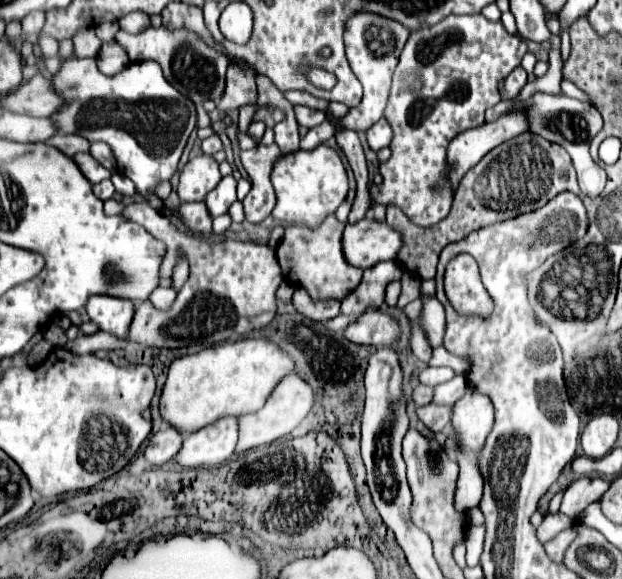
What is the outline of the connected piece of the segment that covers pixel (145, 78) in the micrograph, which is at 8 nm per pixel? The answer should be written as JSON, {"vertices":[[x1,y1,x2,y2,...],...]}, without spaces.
{"vertices":[[68,59,68,61,62,61,58,73,52,77,52,83,58,89,58,93,66,97,66,105,62,105,62,109,58,109,58,113,54,113,54,117,50,119,54,121,54,125,58,125,58,131,76,133,76,135,80,133,88,141,104,141,106,145,110,145,116,159,116,171,132,179,132,183,136,185,136,191,150,205,154,205,156,209,162,209,164,201,154,193,154,187,162,181,170,181,170,177,178,169,178,161,182,157,186,141,196,127,194,103,164,79,162,69,156,61,132,63,122,73,108,77,98,71,94,59]]}

